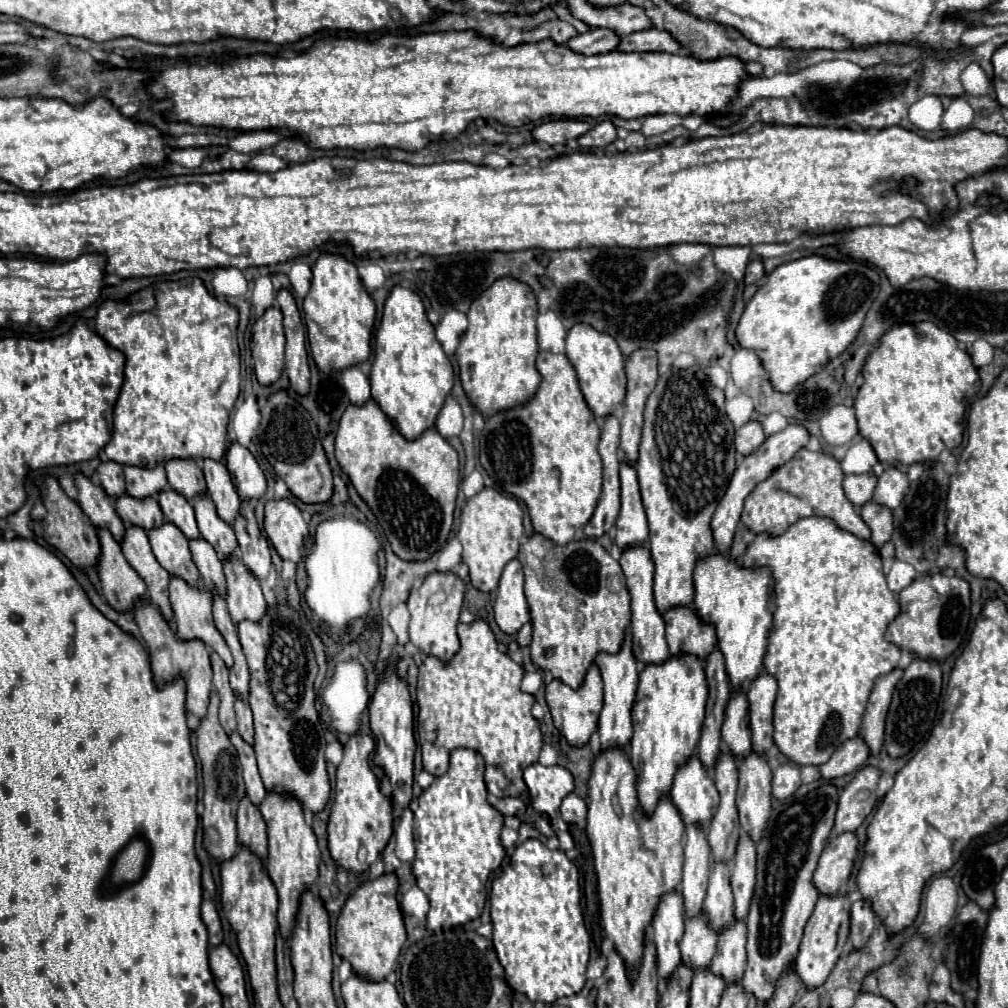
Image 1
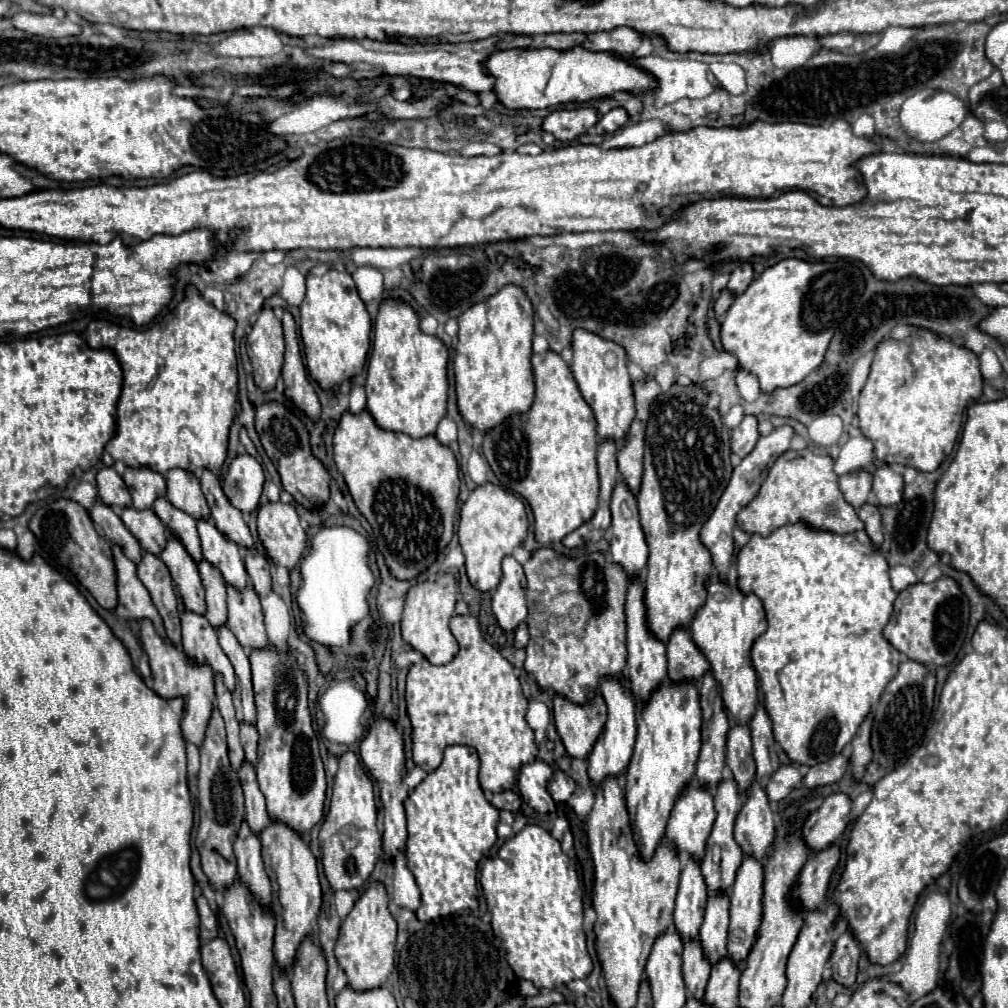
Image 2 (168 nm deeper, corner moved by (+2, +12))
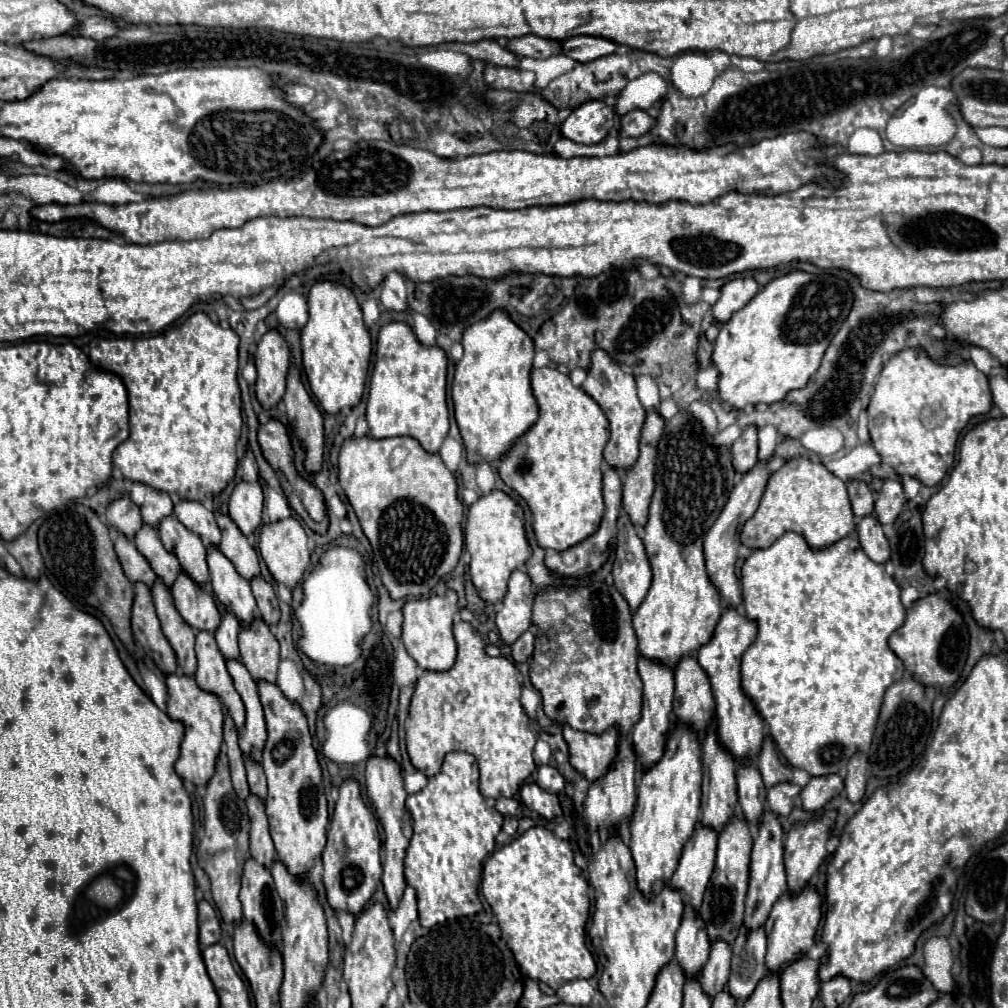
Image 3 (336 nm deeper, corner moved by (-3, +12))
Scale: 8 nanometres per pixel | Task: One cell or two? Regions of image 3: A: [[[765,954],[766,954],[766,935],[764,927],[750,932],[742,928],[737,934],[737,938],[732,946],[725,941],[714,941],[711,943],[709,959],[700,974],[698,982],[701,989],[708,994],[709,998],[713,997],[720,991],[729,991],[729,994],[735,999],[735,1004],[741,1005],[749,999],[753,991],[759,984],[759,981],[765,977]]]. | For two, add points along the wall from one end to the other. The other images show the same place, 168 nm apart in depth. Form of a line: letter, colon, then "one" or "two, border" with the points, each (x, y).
A: two, border (731, 946), (731, 961), (726, 989)

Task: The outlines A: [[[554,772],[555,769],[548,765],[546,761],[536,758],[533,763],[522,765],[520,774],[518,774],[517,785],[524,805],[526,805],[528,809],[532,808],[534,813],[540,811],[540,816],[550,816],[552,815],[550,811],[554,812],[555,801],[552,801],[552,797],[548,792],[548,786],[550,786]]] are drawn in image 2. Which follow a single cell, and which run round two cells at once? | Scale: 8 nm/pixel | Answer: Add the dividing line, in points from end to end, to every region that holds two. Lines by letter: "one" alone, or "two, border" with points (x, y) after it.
A: one

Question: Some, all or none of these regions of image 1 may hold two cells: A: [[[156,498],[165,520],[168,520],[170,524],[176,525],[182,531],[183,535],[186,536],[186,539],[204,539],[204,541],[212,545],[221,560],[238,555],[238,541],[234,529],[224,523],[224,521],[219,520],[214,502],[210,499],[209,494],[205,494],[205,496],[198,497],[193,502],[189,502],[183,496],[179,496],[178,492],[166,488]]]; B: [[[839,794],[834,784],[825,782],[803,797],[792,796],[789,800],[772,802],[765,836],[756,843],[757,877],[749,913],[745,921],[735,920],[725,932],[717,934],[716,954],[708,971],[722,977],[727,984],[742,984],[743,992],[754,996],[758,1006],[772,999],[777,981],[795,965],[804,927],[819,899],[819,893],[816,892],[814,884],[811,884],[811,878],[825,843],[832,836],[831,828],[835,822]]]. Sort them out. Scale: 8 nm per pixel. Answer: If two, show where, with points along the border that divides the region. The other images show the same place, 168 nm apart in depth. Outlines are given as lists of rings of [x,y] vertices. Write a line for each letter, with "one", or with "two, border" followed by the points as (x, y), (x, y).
A: two, border (191, 502), (196, 526), (201, 537)
B: two, border (745, 921), (746, 966), (740, 981), (741, 983)

